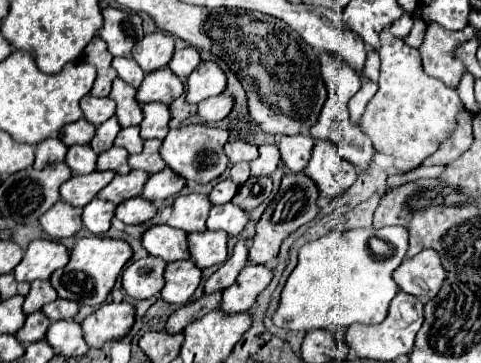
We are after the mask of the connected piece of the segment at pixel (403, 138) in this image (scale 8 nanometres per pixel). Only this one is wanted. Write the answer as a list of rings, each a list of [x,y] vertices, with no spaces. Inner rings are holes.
[[[388,29],[380,33],[380,81],[378,93],[370,99],[366,113],[360,119],[360,129],[372,139],[374,149],[394,157],[398,171],[416,169],[426,157],[430,157],[458,125],[458,115],[464,109],[462,99],[454,87],[430,77],[422,69],[418,49],[412,48],[402,39],[390,35]]]

